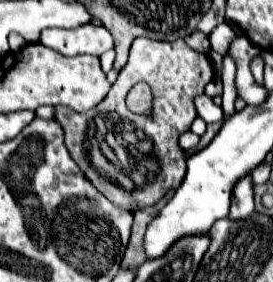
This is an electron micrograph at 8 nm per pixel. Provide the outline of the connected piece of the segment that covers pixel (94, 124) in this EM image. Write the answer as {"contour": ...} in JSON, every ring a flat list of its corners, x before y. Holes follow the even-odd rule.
{"contour":[[136,37,130,47,130,57,124,69,118,73,110,93,94,109,76,113,70,107,56,107,54,119,62,125,66,135,66,147,82,173,116,205,124,209,142,209,154,205,170,189,176,189,186,175,186,151,178,145,182,133,186,133,194,121,194,97,204,93,206,83,214,79,214,67,202,53,190,49,184,39,178,41,154,41,148,37],[138,81,146,81,154,93,152,115,136,115,128,111,124,97],[116,149,124,149,126,157,120,161]]}

